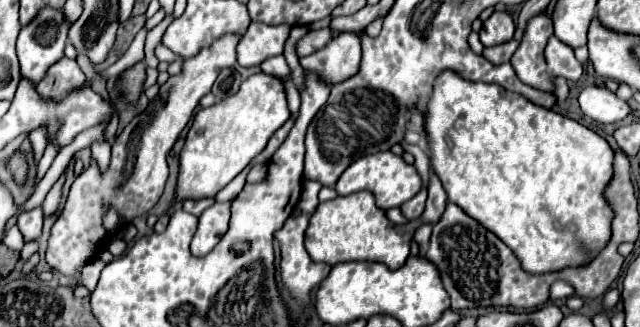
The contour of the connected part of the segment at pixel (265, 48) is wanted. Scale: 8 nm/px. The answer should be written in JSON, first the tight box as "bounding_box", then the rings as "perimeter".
{"bounding_box":[238,22,290,66],"perimeter":[[[252,22],[238,44],[238,64],[256,66],[270,56],[282,54],[288,36],[290,36],[288,24],[272,26],[272,24]]]}

